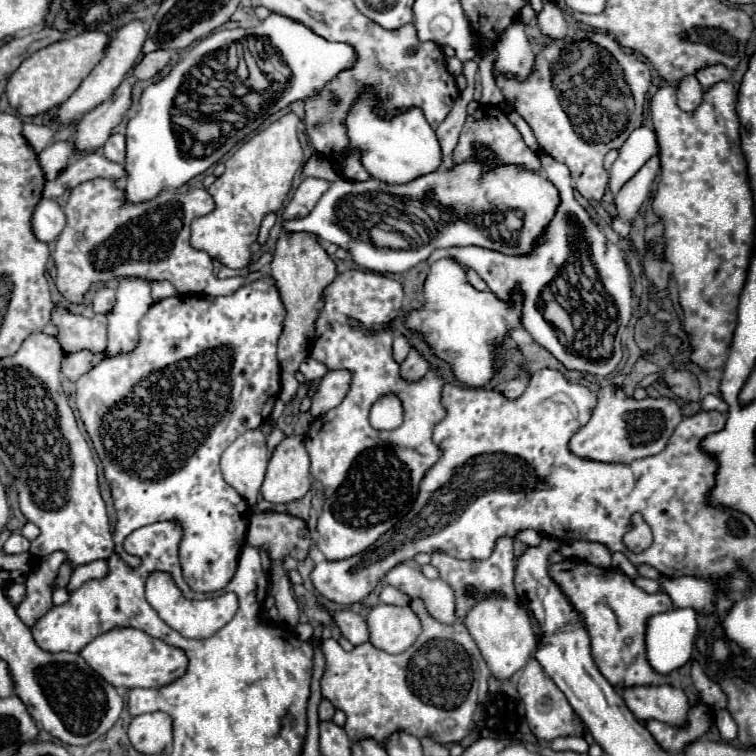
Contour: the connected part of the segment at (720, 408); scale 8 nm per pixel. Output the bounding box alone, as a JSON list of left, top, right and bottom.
[701,394,727,414]

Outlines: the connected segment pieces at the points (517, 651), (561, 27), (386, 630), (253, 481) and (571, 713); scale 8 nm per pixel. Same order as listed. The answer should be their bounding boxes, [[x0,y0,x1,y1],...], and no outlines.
[[465,594,537,680],[537,2,567,38],[367,604,421,652],[221,428,267,506],[519,658,587,740]]

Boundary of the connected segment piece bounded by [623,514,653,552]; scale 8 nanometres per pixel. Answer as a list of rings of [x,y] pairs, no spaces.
[[[635,514],[635,526],[631,532],[627,532],[627,536],[623,540],[625,540],[625,546],[629,550],[643,552],[645,548],[651,546],[653,534],[651,534],[651,528],[643,522],[643,518],[639,518],[639,514]]]

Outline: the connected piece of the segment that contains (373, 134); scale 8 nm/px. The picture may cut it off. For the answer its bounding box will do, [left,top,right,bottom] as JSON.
[345,86,441,184]

